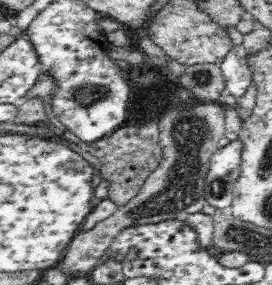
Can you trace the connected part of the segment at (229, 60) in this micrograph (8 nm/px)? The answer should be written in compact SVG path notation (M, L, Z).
M235 45L219 64L225 79L225 93L235 98L241 98L253 80L248 56L248 52L242 45Z

